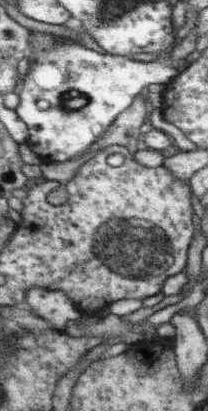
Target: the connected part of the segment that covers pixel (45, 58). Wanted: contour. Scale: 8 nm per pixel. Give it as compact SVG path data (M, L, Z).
M32 31L32 47L33 51L31 52L31 56L29 59L33 60L31 63L31 70L27 73L25 77L24 89L20 93L21 95L21 106L17 108L17 111L20 117L26 121L29 125L31 139L30 146L32 150L40 155L41 158L46 162L67 162L73 160L78 155L85 153L87 149L93 145L93 143L97 143L99 139L101 139L102 135L105 135L106 131L109 131L109 127L113 125L113 122L123 111L127 111L129 107L135 104L137 97L141 95L141 91L145 89L145 87L149 87L149 85L155 85L155 83L162 83L169 85L171 84L177 77L181 74L180 67L172 67L171 63L165 62L143 62L134 60L133 57L130 56L118 56L118 55L105 55L103 53L99 53L99 51L95 51L93 49L88 49L87 47L83 47L83 45L77 45L77 43L65 43L65 39L61 36L47 34L44 32Z

